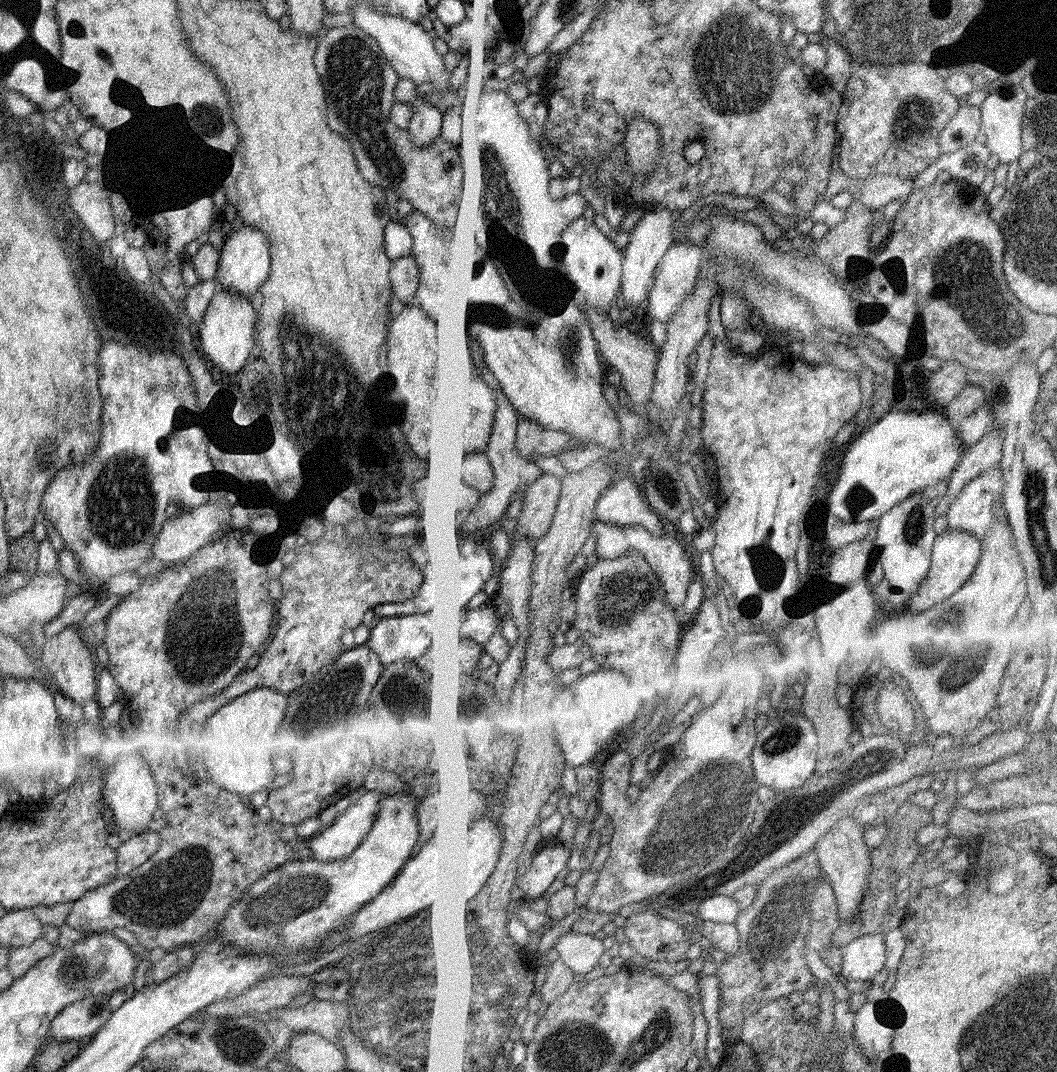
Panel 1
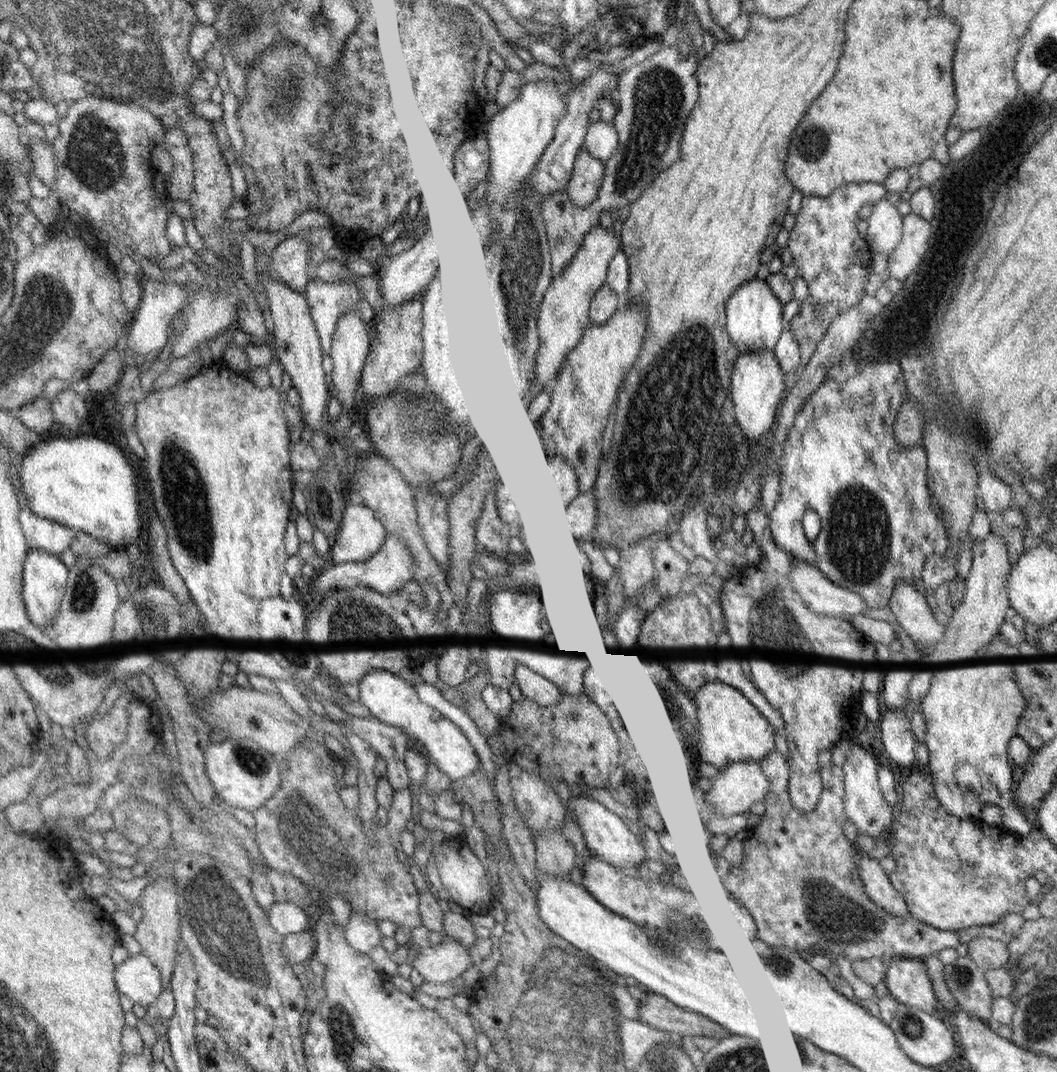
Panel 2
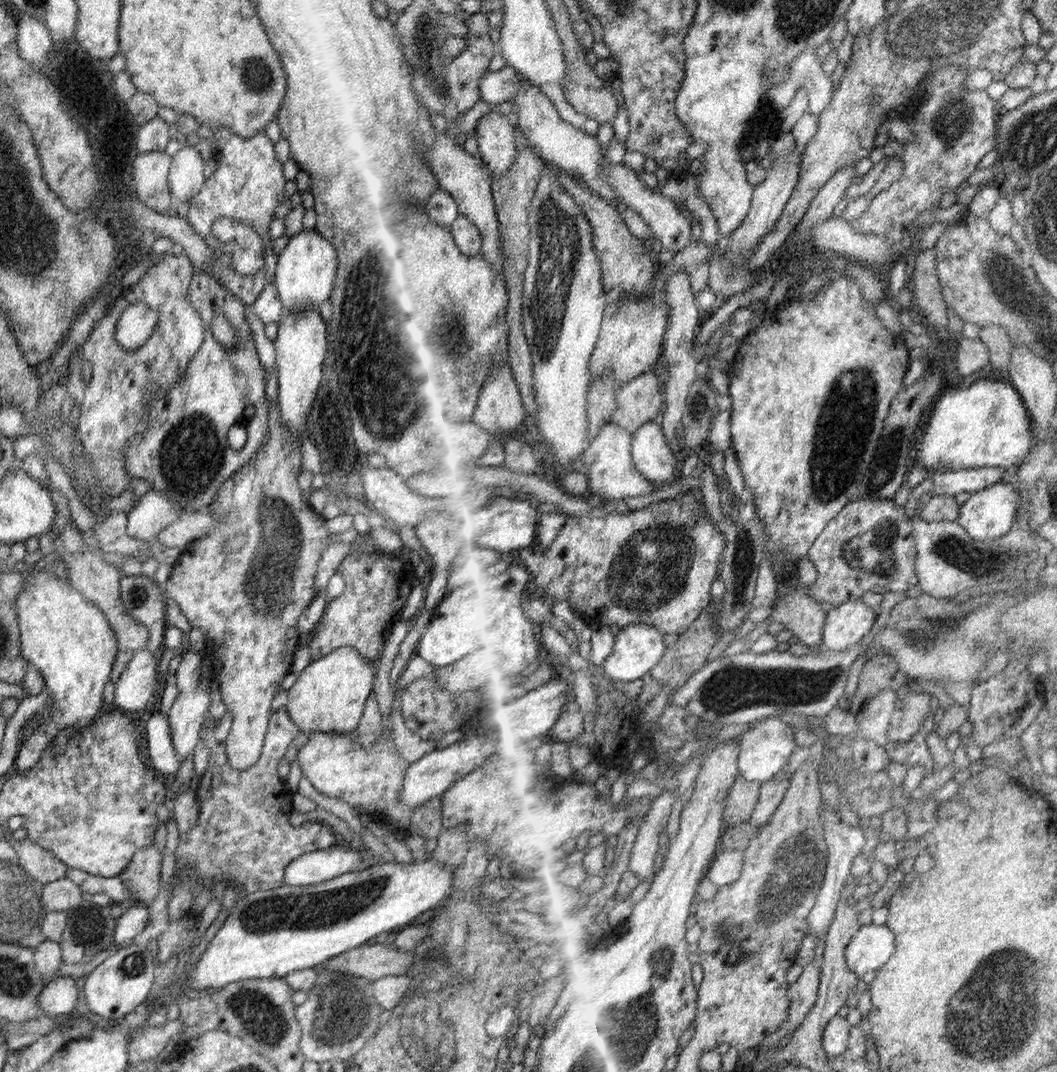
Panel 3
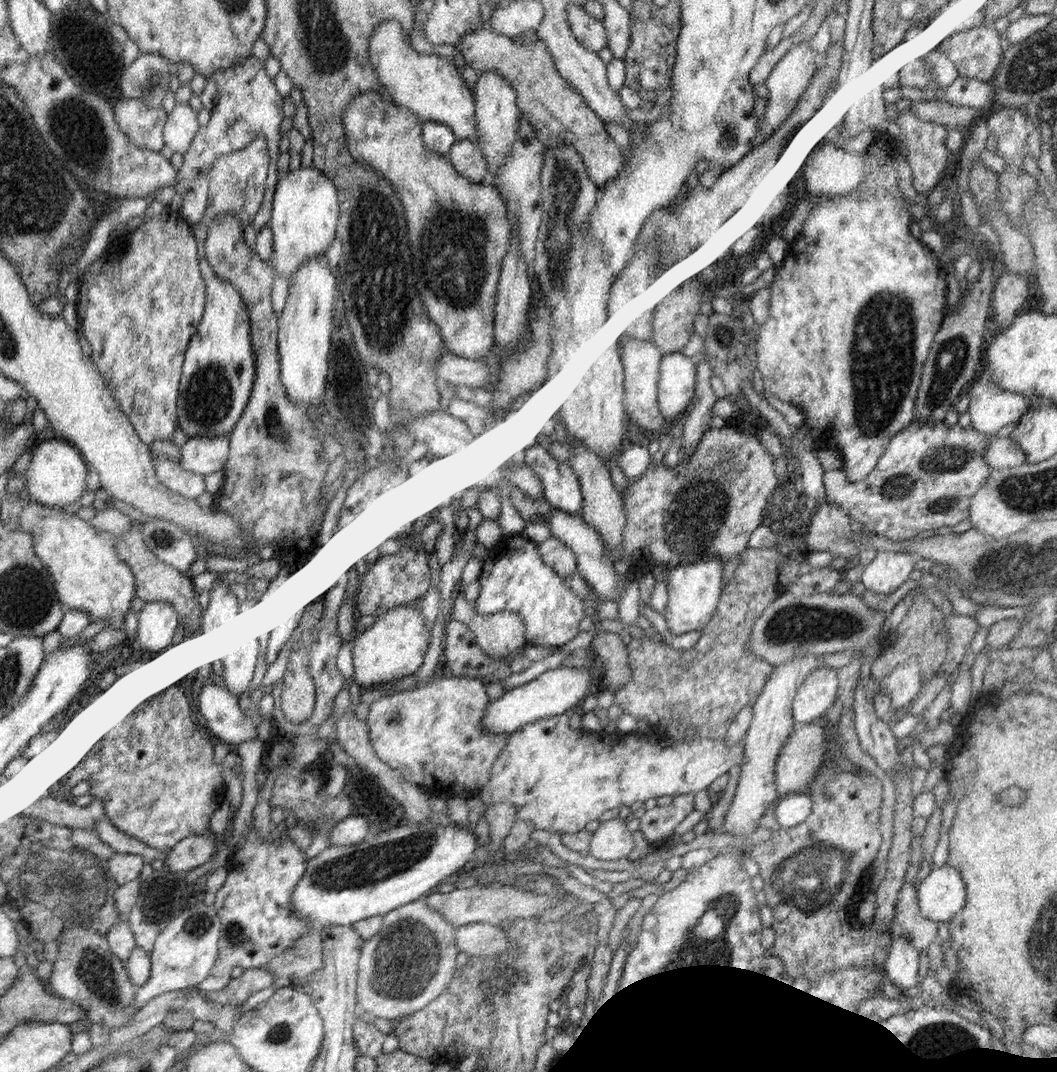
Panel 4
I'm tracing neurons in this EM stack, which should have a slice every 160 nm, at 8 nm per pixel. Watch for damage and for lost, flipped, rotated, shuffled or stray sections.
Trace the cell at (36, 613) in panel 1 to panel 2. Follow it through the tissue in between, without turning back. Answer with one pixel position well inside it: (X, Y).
(907, 603)

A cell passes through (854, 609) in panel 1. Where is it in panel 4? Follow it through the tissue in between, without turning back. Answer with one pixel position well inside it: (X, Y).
(889, 570)

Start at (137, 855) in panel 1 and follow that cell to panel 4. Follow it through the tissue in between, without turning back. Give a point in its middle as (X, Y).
(195, 852)

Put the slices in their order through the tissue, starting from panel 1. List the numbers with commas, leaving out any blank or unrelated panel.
1, 2, 3, 4

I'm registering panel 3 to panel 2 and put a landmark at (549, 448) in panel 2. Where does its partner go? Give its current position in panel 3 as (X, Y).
(516, 386)

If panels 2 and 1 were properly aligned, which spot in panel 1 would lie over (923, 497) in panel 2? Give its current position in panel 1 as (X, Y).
(55, 457)

